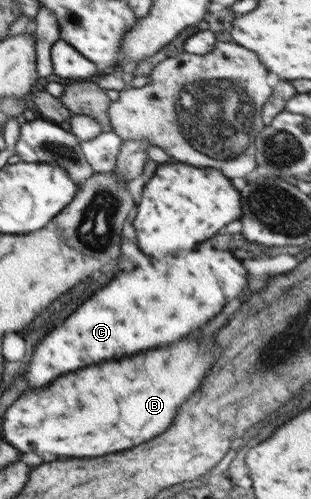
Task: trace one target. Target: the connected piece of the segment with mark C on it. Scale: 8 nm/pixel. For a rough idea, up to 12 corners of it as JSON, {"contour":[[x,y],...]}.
{"contour":[[231,252],[119,274],[39,340],[25,378],[167,346],[237,298]]}

